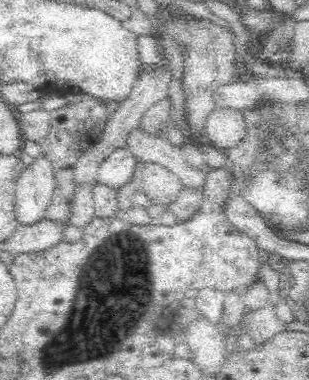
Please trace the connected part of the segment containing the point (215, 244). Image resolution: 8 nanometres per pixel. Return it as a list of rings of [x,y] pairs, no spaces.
[[[216,170],[206,175],[206,187],[204,187],[204,203],[200,211],[186,223],[174,225],[174,227],[164,227],[164,225],[146,225],[138,227],[126,223],[119,217],[116,219],[94,218],[90,225],[83,227],[82,243],[90,251],[98,243],[104,243],[114,233],[120,231],[130,231],[140,237],[144,253],[148,257],[146,265],[146,289],[148,295],[162,295],[162,297],[172,297],[172,305],[184,305],[184,300],[190,303],[195,302],[195,308],[191,308],[186,314],[189,320],[194,321],[204,317],[200,311],[200,303],[196,307],[196,295],[204,287],[211,289],[232,289],[238,285],[252,285],[256,281],[258,269],[260,269],[260,253],[256,243],[248,237],[242,235],[238,229],[232,229],[232,225],[224,217],[224,197],[226,197],[226,183],[228,174],[224,170]]]

